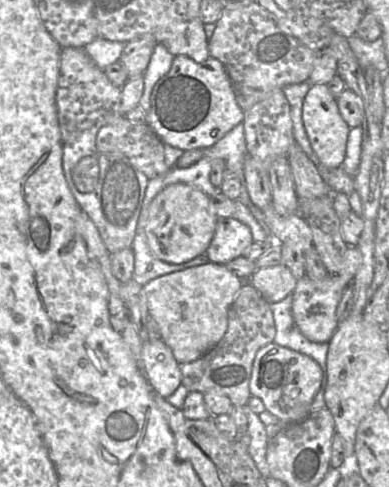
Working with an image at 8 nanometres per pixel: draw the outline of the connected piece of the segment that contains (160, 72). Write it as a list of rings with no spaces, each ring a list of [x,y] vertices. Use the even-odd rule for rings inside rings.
[[[157,44],[154,48],[149,64],[142,74],[144,79],[144,92],[138,103],[138,106],[146,113],[150,109],[152,89],[157,81],[170,70],[174,57],[162,44]]]

